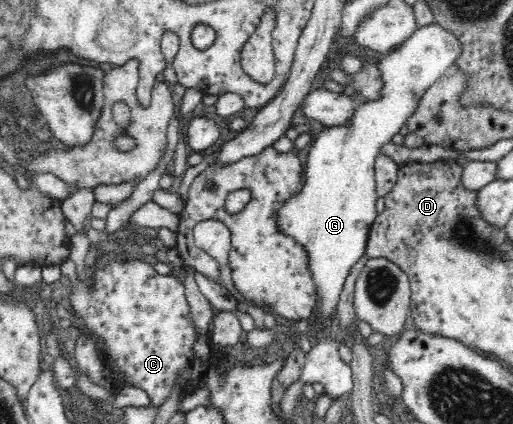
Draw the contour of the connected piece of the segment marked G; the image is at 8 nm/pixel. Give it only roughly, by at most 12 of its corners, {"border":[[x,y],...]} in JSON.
{"border":[[420,27],[376,63],[381,97],[311,144],[278,216],[329,326],[377,217],[375,159],[463,53]]}

